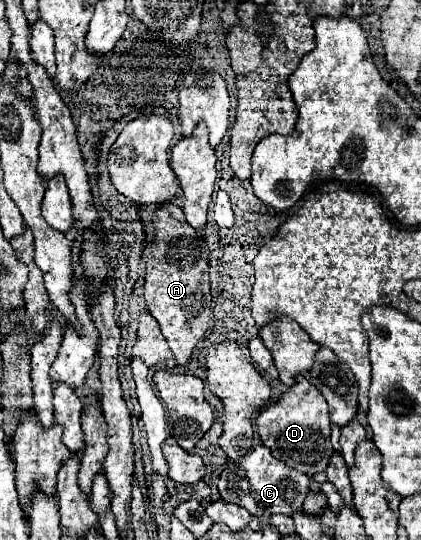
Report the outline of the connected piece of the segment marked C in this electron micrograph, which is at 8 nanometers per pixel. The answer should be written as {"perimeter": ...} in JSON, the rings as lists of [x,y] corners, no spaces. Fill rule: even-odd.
{"perimeter":[[[260,444],[250,454],[224,464],[218,478],[218,492],[222,500],[246,508],[256,518],[274,514],[294,516],[296,512],[302,512],[302,504],[310,492],[310,478],[276,460],[272,452]]]}

